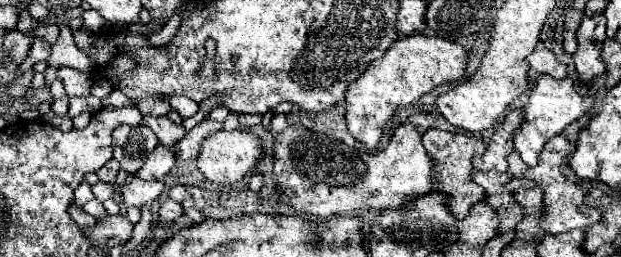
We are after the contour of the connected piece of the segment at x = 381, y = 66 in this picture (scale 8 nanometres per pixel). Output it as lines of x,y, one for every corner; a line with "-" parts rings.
412,34
400,36
382,58
368,64
368,68
346,88
346,126
350,134
364,142
368,148
376,148
382,130
398,108
410,106
426,92
452,80
460,80
466,70
466,52
460,44
448,42
440,36

